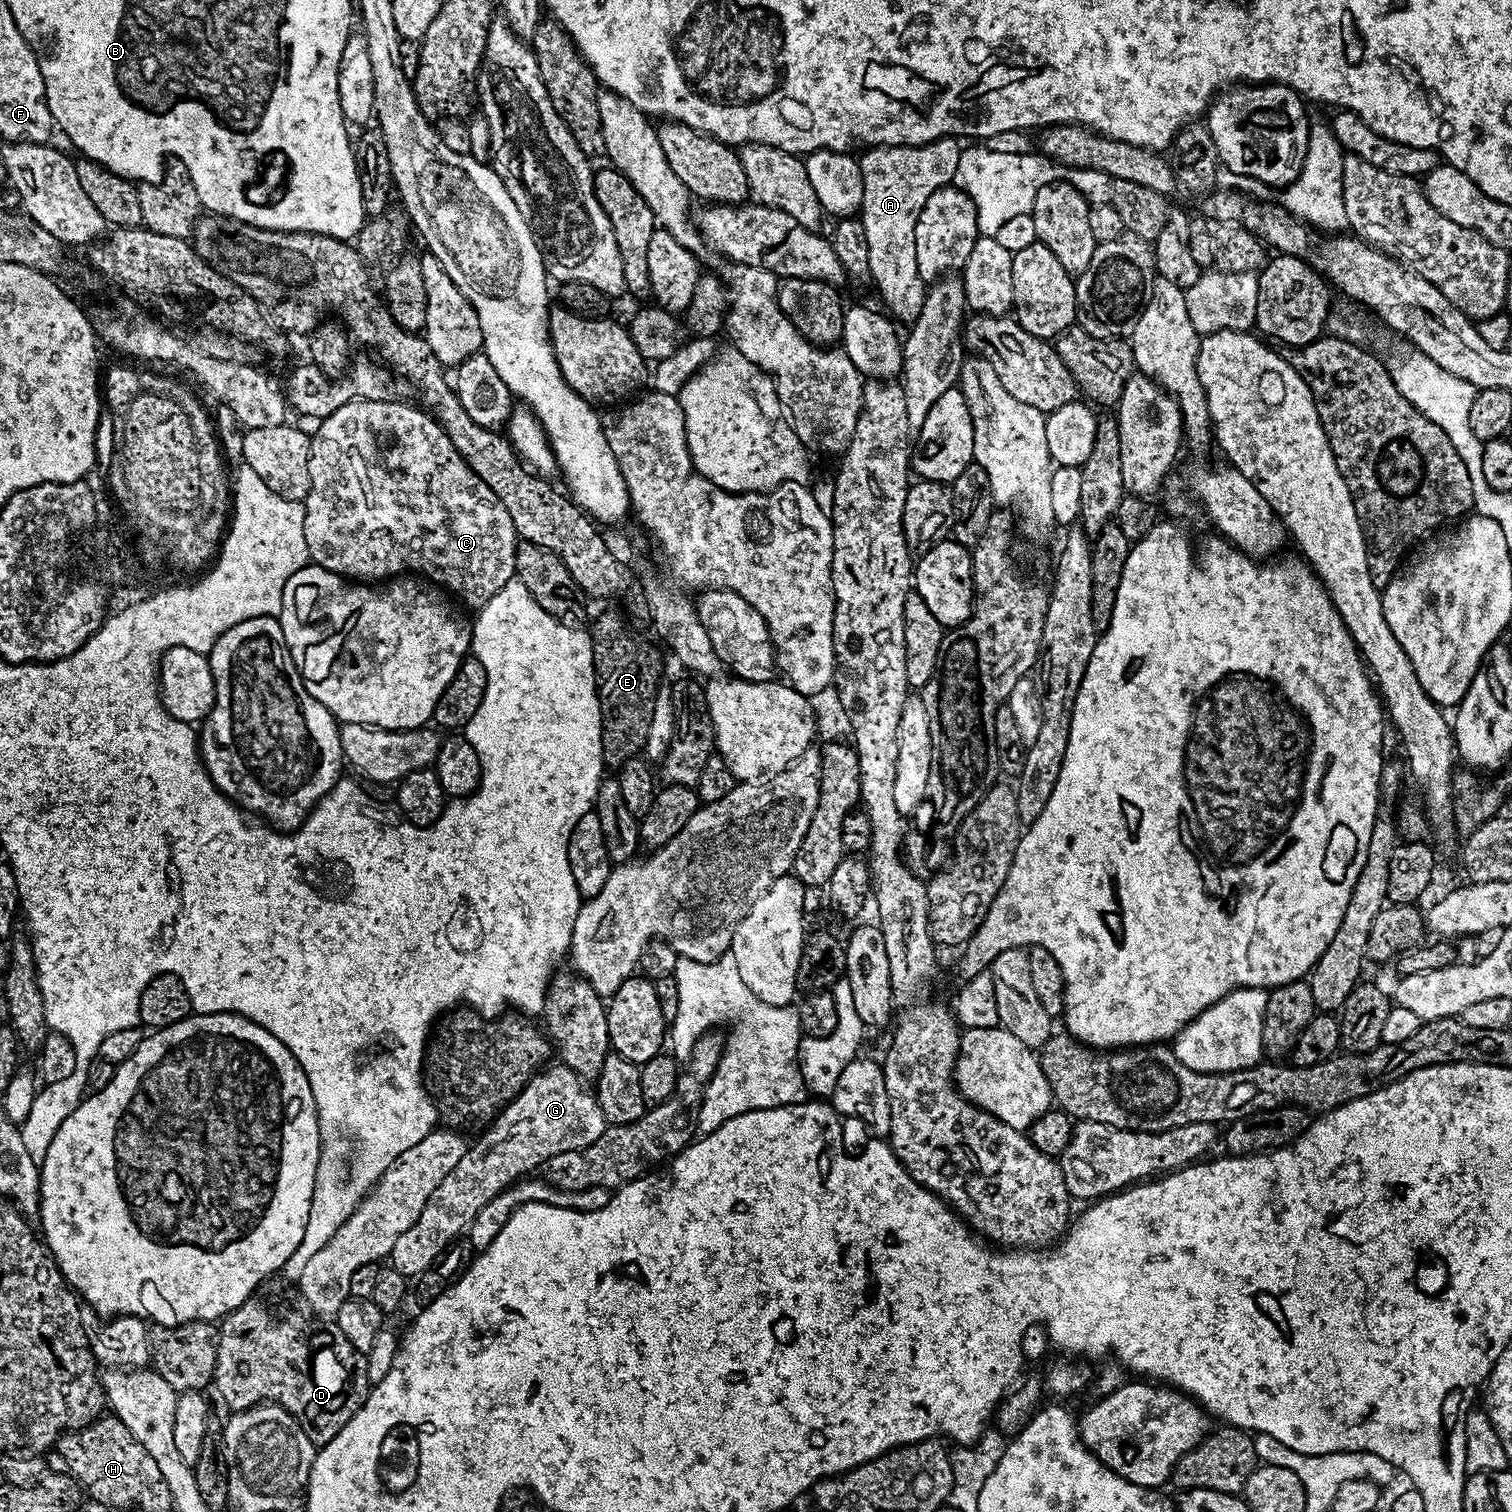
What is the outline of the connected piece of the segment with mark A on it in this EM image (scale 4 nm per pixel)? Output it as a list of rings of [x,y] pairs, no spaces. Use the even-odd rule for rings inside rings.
[[[955,137],[933,140],[931,144],[908,145],[906,147],[886,147],[875,145],[864,156],[859,157],[863,174],[863,206],[860,219],[866,229],[867,246],[870,253],[870,278],[875,282],[878,292],[891,317],[899,323],[911,324],[921,314],[922,303],[928,289],[927,281],[918,272],[918,256],[915,253],[914,229],[922,206],[934,190],[947,187],[955,181],[958,158],[962,151],[961,143]]]

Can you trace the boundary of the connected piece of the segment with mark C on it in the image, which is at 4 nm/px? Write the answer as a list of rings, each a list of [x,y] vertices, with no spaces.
[[[383,398],[352,400],[315,425],[316,433],[313,431],[310,436],[310,494],[302,501],[308,559],[313,564],[356,582],[384,582],[404,573],[419,574],[443,586],[457,601],[465,600],[472,610],[479,610],[486,602],[490,602],[490,598],[494,598],[498,590],[502,590],[502,586],[506,586],[506,582],[515,577],[518,543],[516,527],[510,518],[510,510],[502,506],[498,494],[494,494],[494,490],[490,490],[490,486],[486,486],[486,482],[482,482],[482,478],[478,478],[478,474],[464,461],[448,433],[441,428],[439,420],[429,415],[423,407],[420,408],[395,404],[394,401]]]

